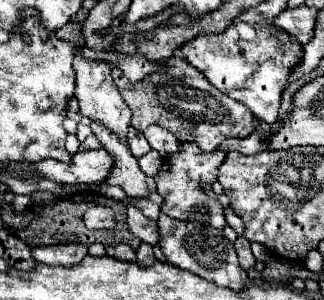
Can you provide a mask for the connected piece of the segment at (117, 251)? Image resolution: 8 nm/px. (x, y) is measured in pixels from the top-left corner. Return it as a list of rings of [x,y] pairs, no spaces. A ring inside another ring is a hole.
[[[112,245],[112,247],[106,247],[106,253],[114,259],[120,259],[120,261],[136,261],[136,253],[128,247],[128,245]]]

